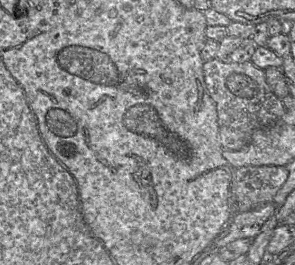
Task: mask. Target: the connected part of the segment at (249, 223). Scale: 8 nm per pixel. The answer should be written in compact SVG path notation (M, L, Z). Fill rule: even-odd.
M271 202L252 211L238 212L231 223L229 232L217 241L217 249L237 239L255 238L264 223L276 214L277 209L278 206Z

